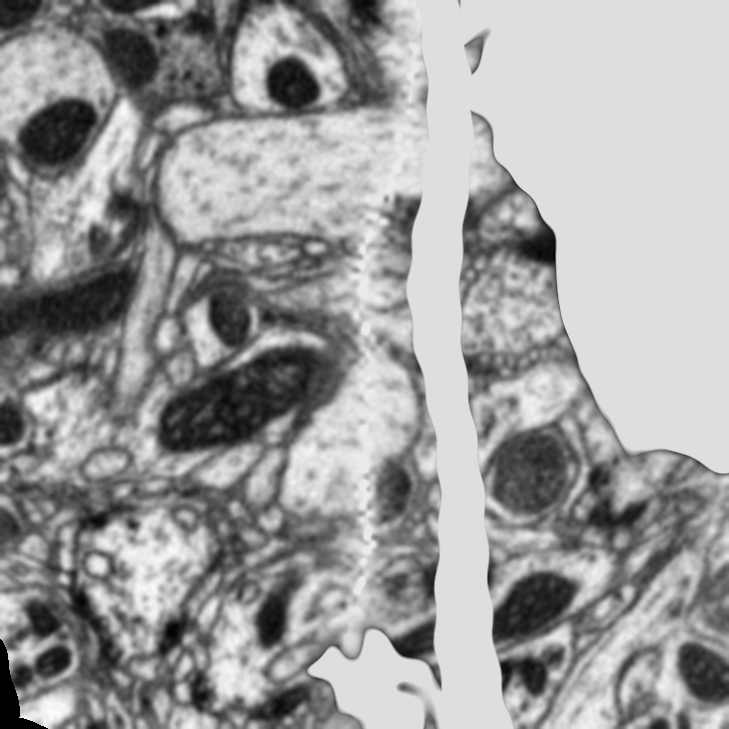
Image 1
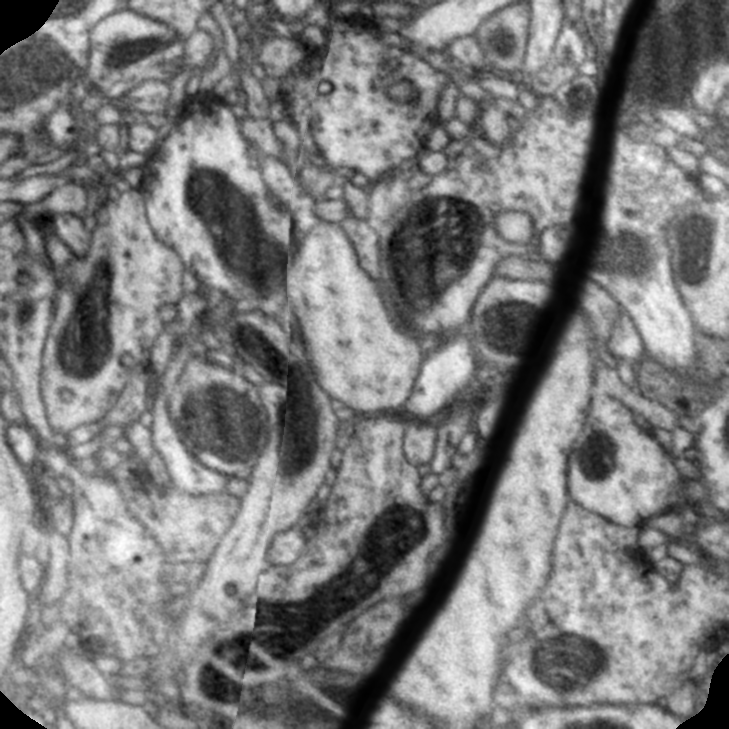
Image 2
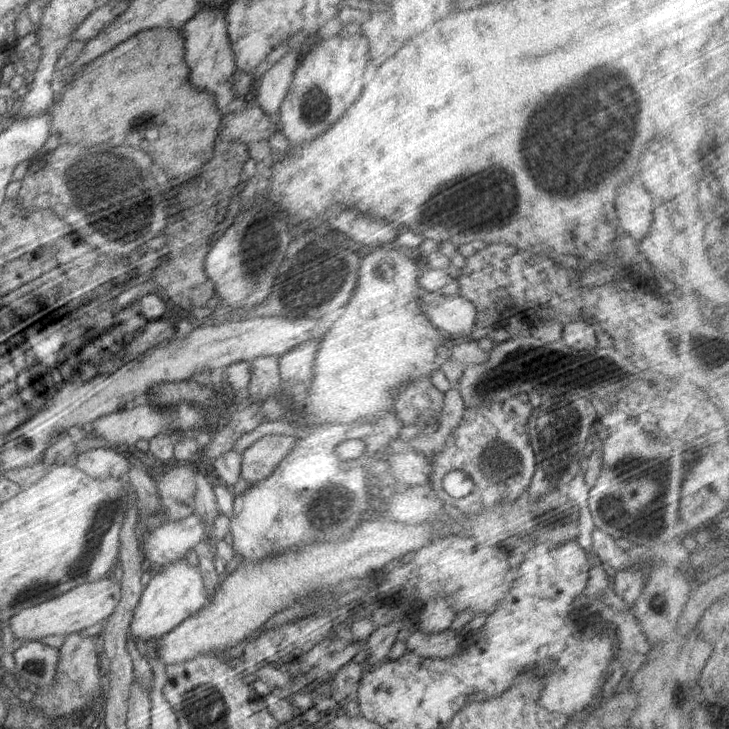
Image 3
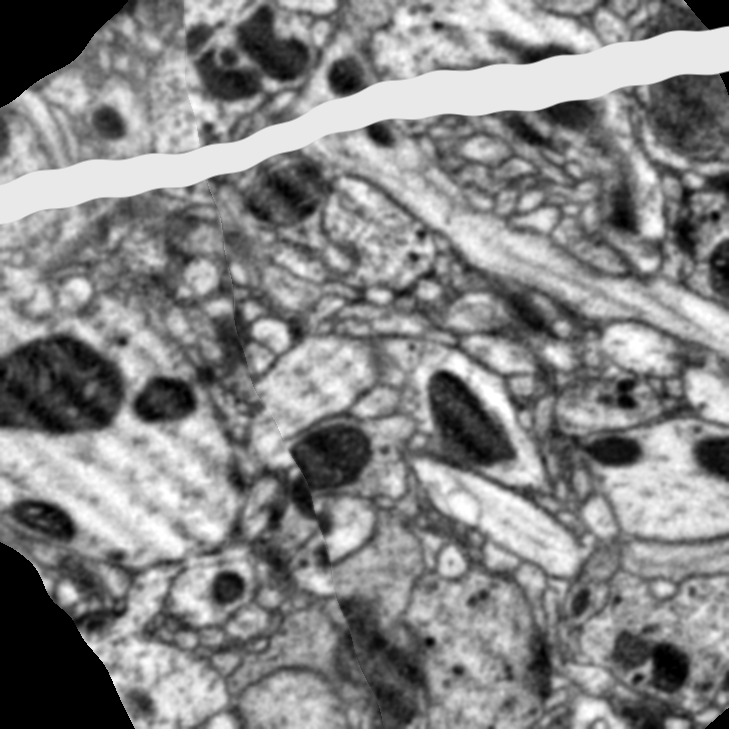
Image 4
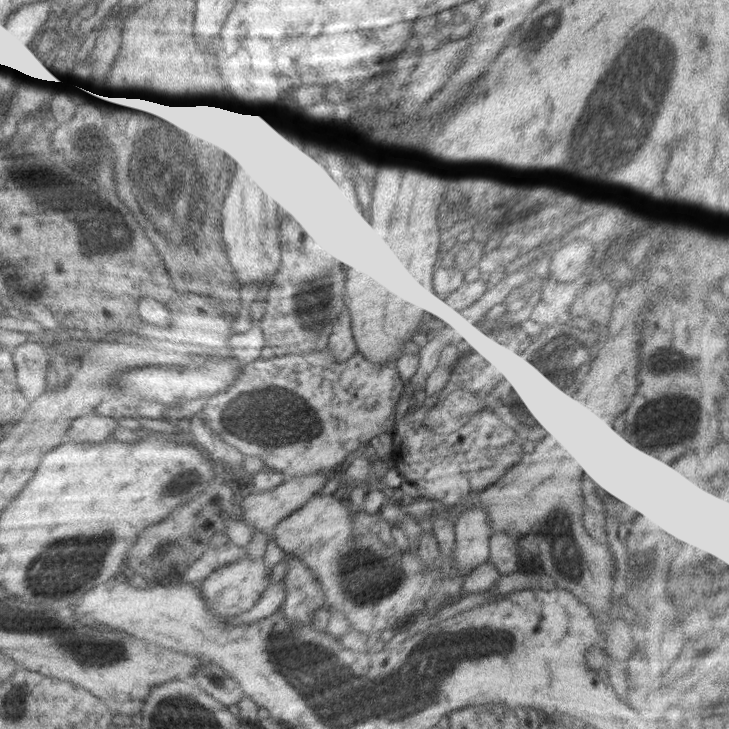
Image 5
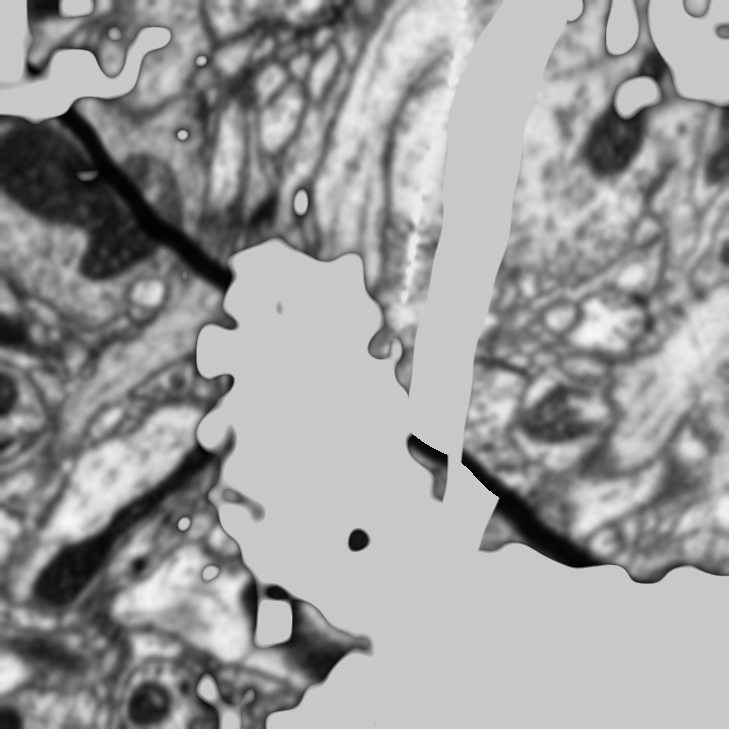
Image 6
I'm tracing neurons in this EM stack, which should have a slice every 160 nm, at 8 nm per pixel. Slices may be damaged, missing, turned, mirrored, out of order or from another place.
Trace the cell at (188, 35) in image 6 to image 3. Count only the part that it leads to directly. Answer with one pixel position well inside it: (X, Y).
(132, 95)

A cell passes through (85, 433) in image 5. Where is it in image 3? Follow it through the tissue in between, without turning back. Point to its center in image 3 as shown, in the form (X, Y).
(104, 463)

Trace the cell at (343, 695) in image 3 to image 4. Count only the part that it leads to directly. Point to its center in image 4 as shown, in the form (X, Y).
(584, 190)

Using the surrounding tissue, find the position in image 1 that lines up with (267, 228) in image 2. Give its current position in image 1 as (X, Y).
(265, 560)

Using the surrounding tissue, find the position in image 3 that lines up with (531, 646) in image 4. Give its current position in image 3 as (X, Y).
(34, 310)

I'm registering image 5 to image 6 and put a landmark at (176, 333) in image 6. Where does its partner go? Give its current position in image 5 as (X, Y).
(173, 354)

